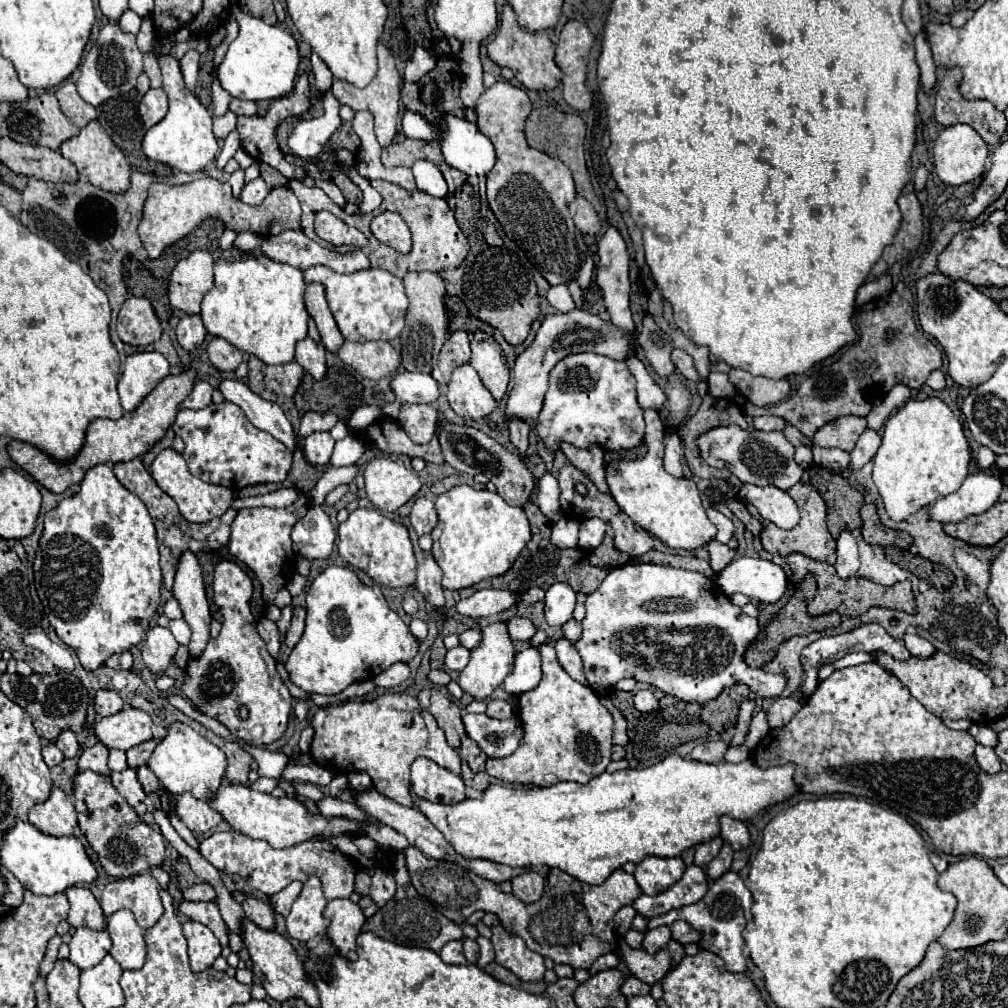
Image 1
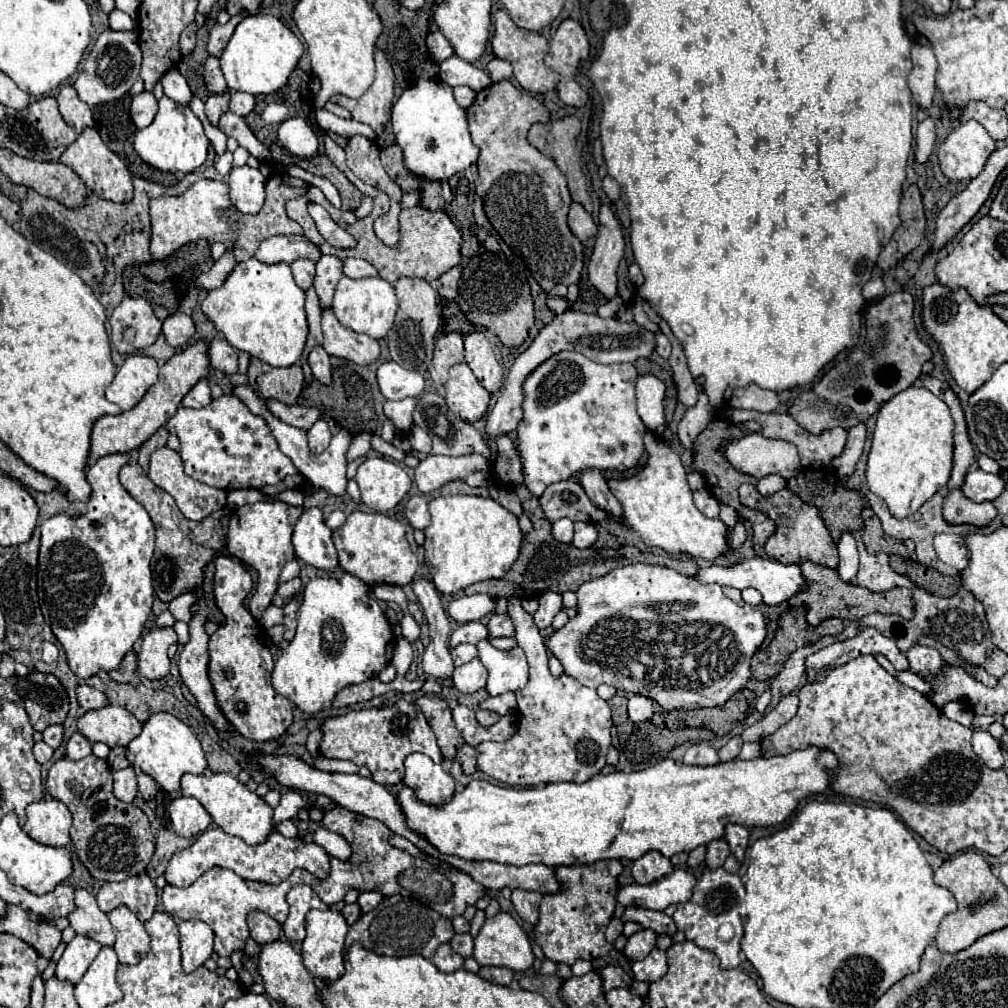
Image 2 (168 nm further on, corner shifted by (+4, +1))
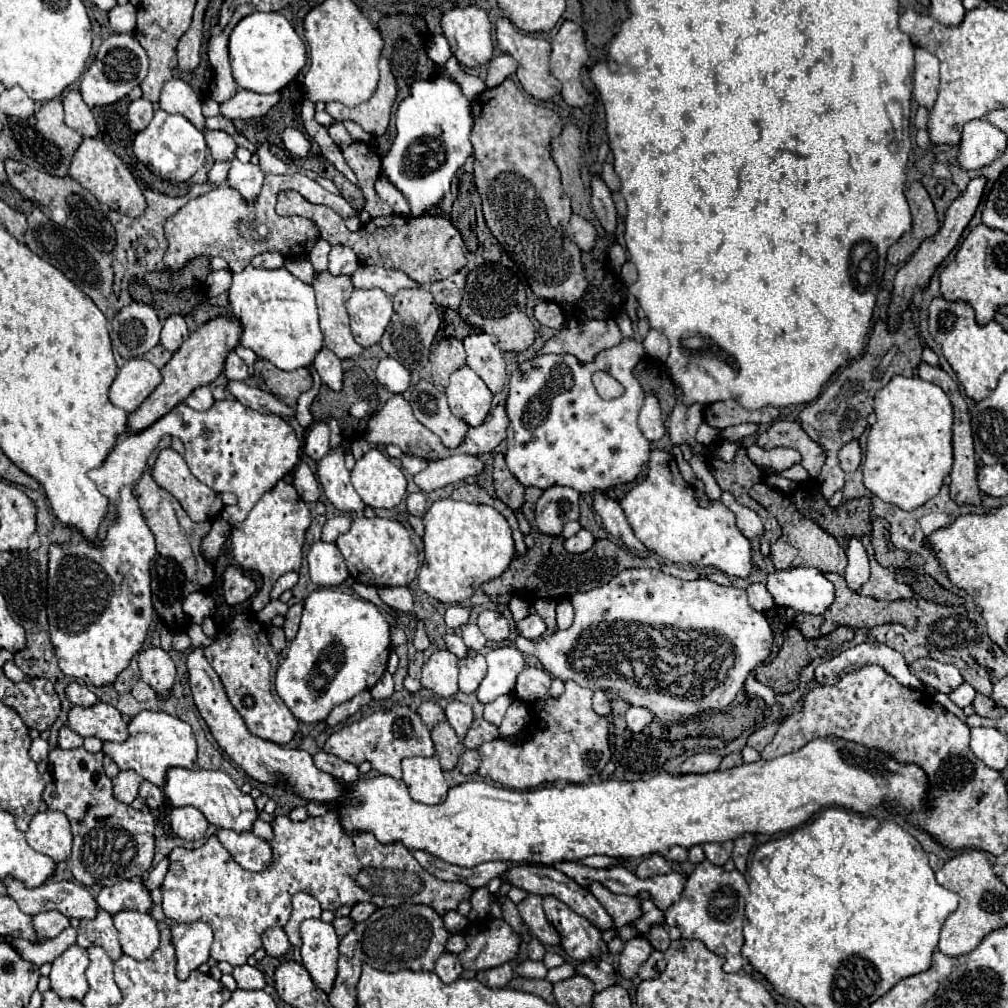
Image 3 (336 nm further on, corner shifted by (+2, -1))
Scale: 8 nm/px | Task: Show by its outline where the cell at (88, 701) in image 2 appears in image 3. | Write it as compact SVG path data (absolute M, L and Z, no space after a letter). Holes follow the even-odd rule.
M78 681L68 683L68 687L66 687L66 697L68 697L68 701L70 701L72 705L82 705L82 707L90 707L90 705L94 705L94 703L98 701L96 695L94 695L86 685L82 685L82 683L78 683Z

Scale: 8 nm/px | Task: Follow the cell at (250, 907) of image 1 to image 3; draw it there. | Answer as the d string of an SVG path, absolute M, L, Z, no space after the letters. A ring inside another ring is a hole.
M280 927L268 929L262 935L262 943L264 943L264 949L270 957L284 957L290 949L290 941L288 941L284 929L280 929Z

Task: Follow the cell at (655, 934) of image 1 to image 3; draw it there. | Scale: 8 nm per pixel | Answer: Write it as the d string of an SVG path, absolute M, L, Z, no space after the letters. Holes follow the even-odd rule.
M644 937L630 939L624 947L624 951L620 953L618 969L620 969L622 979L632 979L638 973L640 965L650 957L650 953L652 953L652 947L650 947L648 939L644 939Z

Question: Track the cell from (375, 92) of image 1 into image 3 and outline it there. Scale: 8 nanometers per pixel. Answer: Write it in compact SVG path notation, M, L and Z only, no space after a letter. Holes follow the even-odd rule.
M380 51L380 83L376 93L372 95L370 101L356 105L352 109L344 107L344 103L330 101L326 105L326 111L336 119L336 121L354 121L358 123L366 133L370 135L384 135L388 121L390 121L390 109L392 103L396 101L396 79L390 71L390 65Z

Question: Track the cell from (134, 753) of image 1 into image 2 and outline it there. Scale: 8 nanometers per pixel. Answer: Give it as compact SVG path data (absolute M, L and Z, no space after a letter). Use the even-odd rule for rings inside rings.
M114 747L114 749L110 749L108 765L110 765L112 769L126 769L126 767L130 767L132 763L128 761L126 749L124 749L124 747Z

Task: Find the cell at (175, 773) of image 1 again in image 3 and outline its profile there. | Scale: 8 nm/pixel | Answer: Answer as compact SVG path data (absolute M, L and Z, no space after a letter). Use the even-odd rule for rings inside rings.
M140 711L128 723L128 739L122 743L102 743L102 753L112 757L120 771L136 771L146 781L162 787L168 767L192 769L196 763L196 739L192 727L178 717L156 711Z

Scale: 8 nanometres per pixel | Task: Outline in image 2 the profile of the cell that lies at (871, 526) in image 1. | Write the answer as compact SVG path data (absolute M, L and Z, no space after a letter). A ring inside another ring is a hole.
M866 507L862 511L862 519L864 519L864 533L862 533L862 541L868 549L868 553L896 553L902 557L910 557L914 545L908 541L898 541L890 535L886 535L880 527L880 519L874 515L874 511L870 507Z

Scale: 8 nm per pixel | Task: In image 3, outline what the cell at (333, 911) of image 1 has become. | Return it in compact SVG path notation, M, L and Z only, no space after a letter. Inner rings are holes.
M306 919L300 925L302 935L302 965L314 979L314 983L330 993L336 979L336 961L338 961L338 937L330 923L322 919Z

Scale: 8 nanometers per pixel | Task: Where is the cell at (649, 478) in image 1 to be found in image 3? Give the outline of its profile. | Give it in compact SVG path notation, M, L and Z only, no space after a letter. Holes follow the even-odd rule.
M666 451L650 453L646 479L626 493L620 505L634 535L662 559L694 569L716 567L736 577L748 577L752 571L752 547L736 527L734 513L720 501L708 501L708 505L702 507L694 489L678 473L676 459Z

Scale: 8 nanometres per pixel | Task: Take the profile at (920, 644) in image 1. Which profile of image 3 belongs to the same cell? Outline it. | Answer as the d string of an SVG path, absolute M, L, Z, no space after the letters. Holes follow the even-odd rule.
M930 657L914 661L912 673L926 687L932 687L932 689L936 689L940 693L952 693L964 681L962 675L960 675L960 671L958 671L958 667L946 665L946 663L938 663L938 661L930 659Z

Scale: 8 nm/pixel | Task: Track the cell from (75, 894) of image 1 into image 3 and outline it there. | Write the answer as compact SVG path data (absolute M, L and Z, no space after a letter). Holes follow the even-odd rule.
M104 909L98 911L96 919L82 919L80 921L76 945L80 945L80 947L100 945L100 947L104 947L104 951L108 953L108 957L112 961L118 961L122 957L118 931L112 923L112 915L106 913Z

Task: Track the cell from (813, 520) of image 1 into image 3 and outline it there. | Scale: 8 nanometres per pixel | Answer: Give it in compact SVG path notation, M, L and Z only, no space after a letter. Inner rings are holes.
M758 483L758 485L752 487L750 495L760 505L764 505L766 509L772 509L768 513L774 513L774 517L778 519L778 525L782 527L782 537L770 549L770 559L772 559L776 569L816 567L816 569L820 569L824 573L838 573L838 575L844 573L844 569L846 569L846 553L838 545L838 541L832 535L828 535L826 531L822 531L814 521L806 519L800 511L796 511L792 507L792 503L788 503L788 499L780 491L772 491L766 483Z

